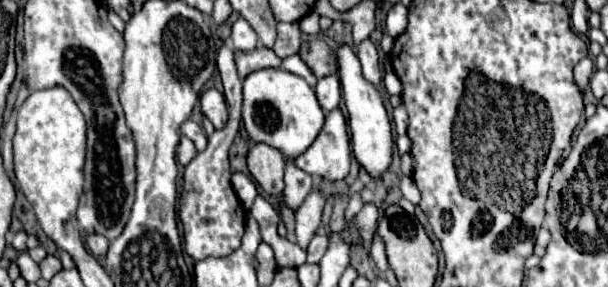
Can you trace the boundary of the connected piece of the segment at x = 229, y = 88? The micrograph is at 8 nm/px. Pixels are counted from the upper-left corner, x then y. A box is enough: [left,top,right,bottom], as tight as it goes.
[179,45,247,261]

